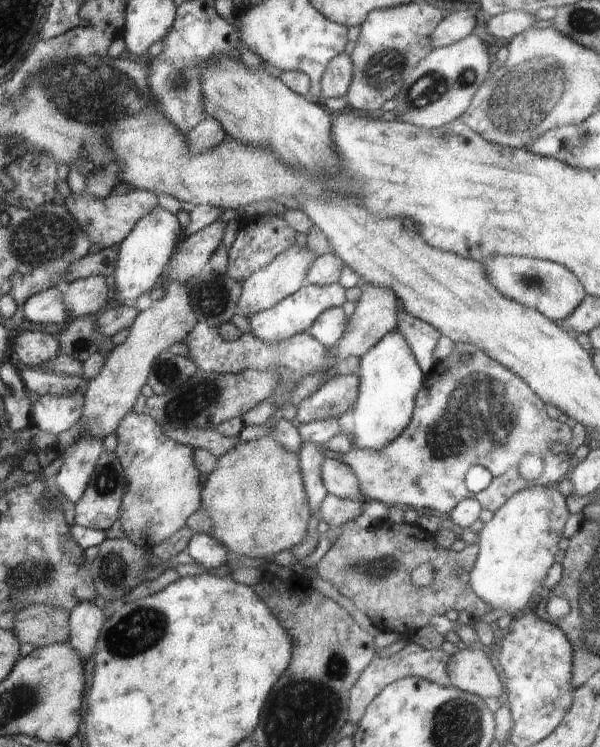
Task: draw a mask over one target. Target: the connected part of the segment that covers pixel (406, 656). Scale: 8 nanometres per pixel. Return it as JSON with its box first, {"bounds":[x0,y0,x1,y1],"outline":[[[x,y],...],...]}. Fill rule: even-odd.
{"bounds":[348,640,451,724],"outline":[[[408,640],[404,648],[394,654],[392,657],[378,658],[377,654],[370,661],[370,664],[362,671],[358,680],[354,683],[349,694],[349,713],[348,721],[358,724],[362,718],[366,707],[372,702],[372,699],[384,690],[385,686],[392,682],[406,677],[420,677],[430,682],[439,684],[443,687],[450,687],[447,666],[450,662],[451,655],[446,653],[442,647],[427,649]]]}

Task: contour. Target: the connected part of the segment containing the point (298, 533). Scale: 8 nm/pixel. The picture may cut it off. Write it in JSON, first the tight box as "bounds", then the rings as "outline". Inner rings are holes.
{"bounds":[186,434,312,558],"outline":[[[272,434],[238,443],[219,457],[217,467],[203,484],[201,508],[188,517],[186,525],[194,533],[211,534],[231,555],[235,553],[268,558],[282,550],[288,552],[292,546],[301,543],[307,533],[312,513],[299,462],[299,453],[281,447]]]}

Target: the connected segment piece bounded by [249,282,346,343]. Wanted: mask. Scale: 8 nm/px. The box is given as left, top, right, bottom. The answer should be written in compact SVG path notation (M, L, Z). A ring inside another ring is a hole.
M339 282L324 286L309 283L277 302L272 308L249 316L250 333L267 343L288 340L298 333L306 332L325 310L342 307L344 302L346 302L345 288Z

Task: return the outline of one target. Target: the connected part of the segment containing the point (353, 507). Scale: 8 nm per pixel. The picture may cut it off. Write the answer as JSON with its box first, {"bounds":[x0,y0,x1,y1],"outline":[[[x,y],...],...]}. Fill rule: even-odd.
{"bounds":[318,493,365,528],"outline":[[[327,493],[318,508],[321,518],[329,524],[331,528],[346,525],[354,522],[365,509],[365,504],[360,501],[341,499]]]}

